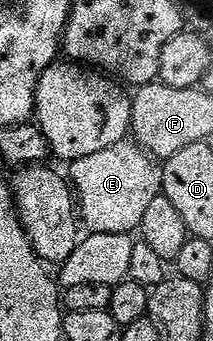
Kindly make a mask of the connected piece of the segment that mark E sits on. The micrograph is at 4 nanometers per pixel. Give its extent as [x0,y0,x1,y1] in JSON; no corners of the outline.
[70,140,164,236]

